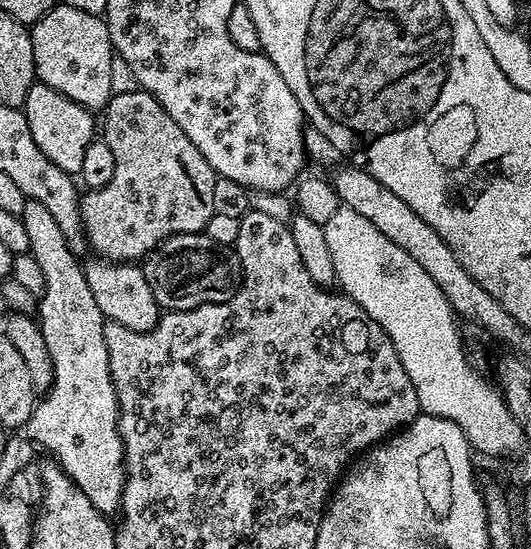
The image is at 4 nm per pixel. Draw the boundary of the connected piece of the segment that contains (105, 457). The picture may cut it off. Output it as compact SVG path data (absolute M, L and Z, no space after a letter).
M29 199L26 209L22 209L19 217L26 229L30 254L34 261L38 261L42 277L46 277L46 289L38 299L38 322L42 337L46 337L46 349L50 349L50 361L54 361L52 387L43 392L34 413L30 413L30 421L22 431L33 444L41 448L44 446L53 455L49 456L72 478L78 489L90 497L94 509L112 517L120 511L126 476L124 446L120 436L120 406L116 400L114 381L110 377L110 357L106 353L106 320L98 309L98 301L94 301L94 293L90 293L90 285L86 285L81 260L68 248L66 237L62 229L58 229L58 221L54 221L54 216L38 201Z

